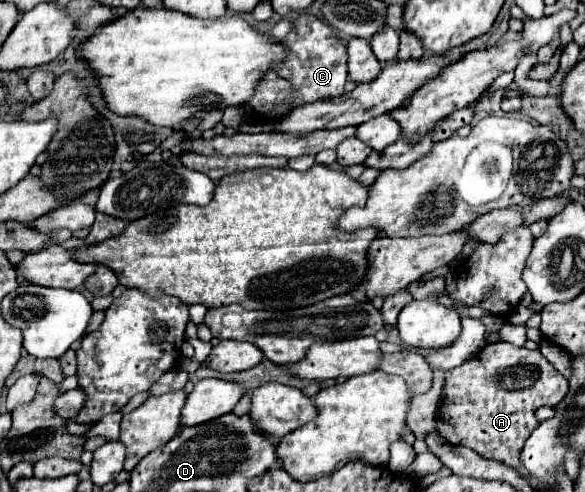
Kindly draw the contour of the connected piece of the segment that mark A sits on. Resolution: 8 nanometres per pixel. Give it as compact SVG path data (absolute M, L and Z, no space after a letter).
M505 341L485 345L473 359L445 373L445 401L437 409L437 431L449 443L503 461L525 475L519 465L519 451L539 425L535 409L557 405L567 395L567 389L567 379L541 355L541 351L529 351Z

